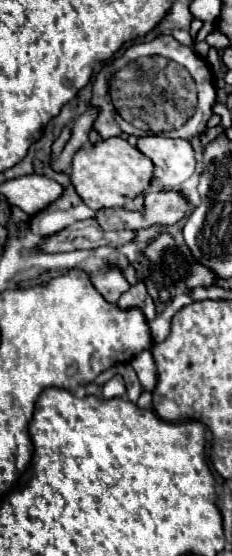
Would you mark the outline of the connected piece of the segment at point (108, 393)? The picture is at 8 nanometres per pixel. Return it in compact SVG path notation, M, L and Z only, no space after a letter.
M113 376L105 386L103 386L103 396L105 398L123 398L125 396L125 382L121 376Z

